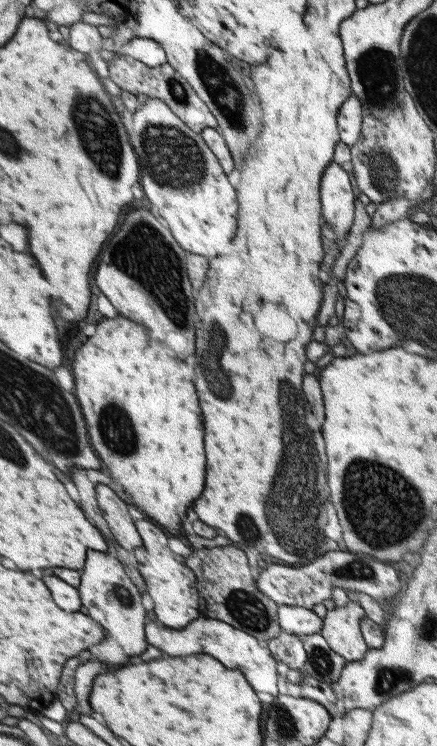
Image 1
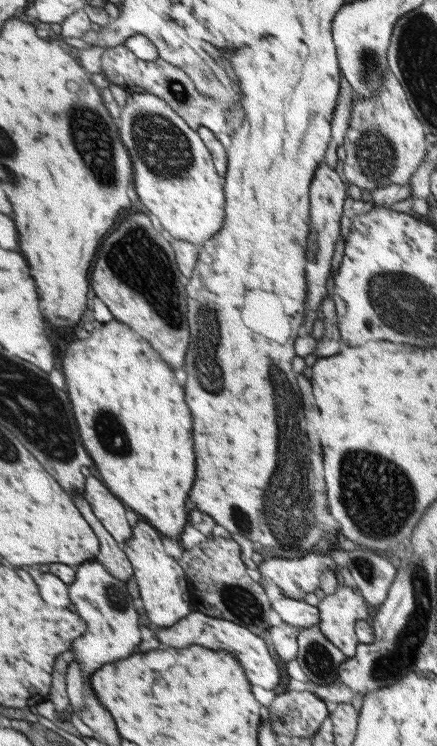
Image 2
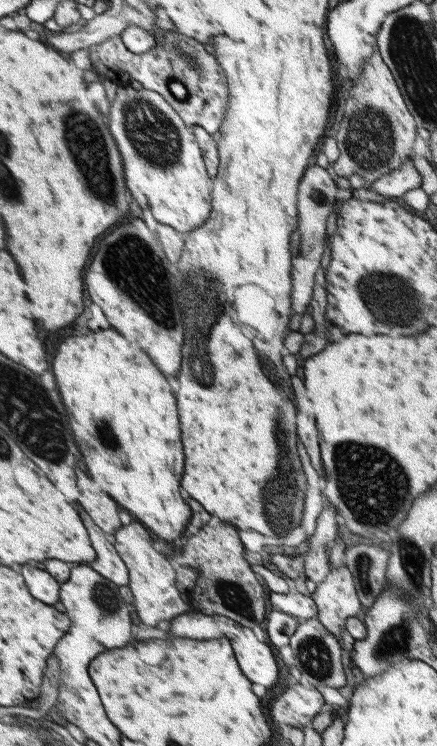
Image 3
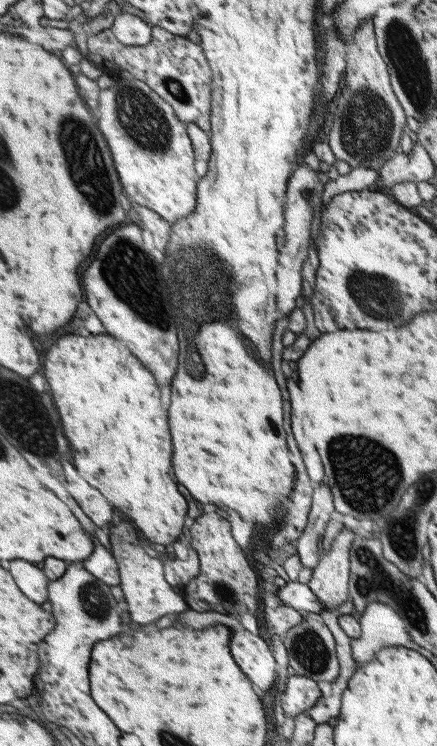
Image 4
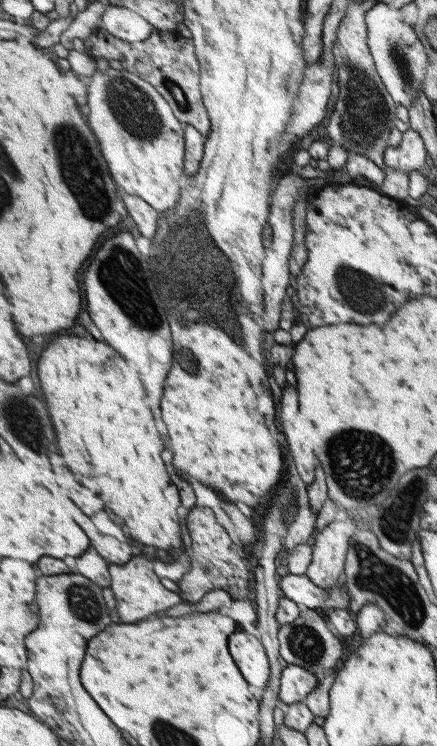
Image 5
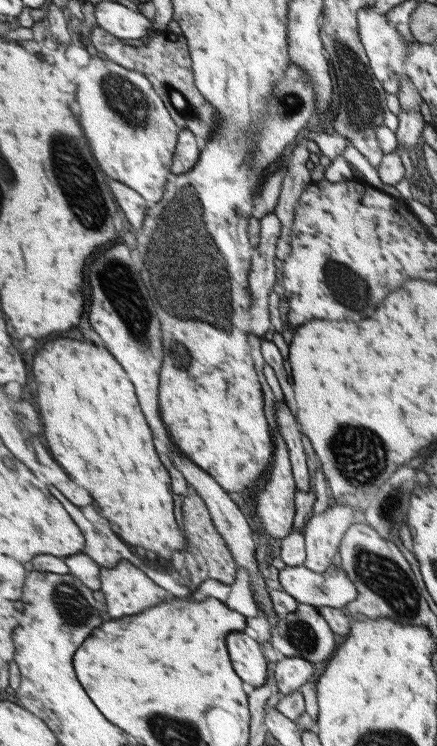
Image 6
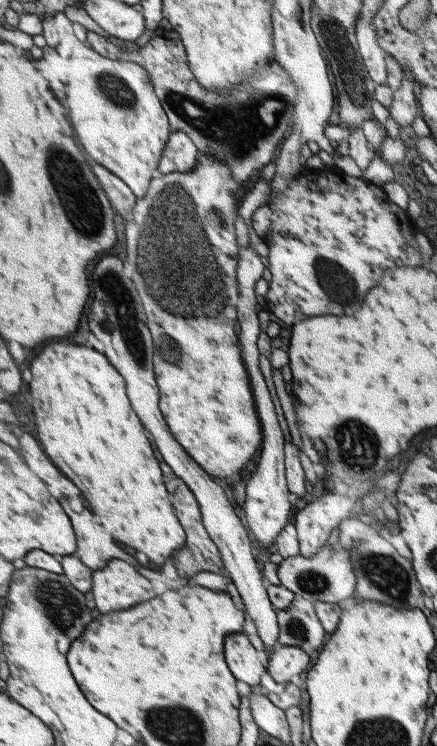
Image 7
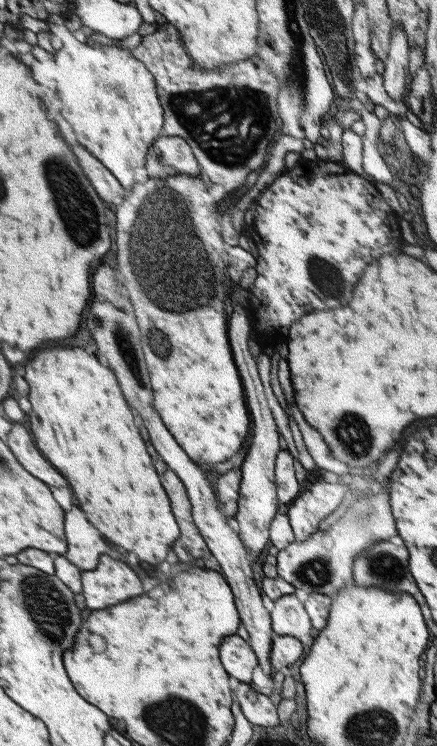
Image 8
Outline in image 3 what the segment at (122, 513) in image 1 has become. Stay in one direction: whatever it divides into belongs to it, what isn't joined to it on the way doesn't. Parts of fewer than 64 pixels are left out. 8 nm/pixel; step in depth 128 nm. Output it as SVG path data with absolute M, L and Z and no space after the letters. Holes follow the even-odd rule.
M84 490L80 502L86 506L86 510L92 514L92 518L108 533L110 536L118 533L122 527L120 517L118 517L119 504L108 492L100 490Z

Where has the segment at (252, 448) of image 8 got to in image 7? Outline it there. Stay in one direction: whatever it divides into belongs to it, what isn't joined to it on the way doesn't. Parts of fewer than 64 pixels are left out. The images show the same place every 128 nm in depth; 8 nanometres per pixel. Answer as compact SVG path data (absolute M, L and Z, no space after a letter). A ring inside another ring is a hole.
M242 246L242 258L238 260L236 267L238 280L238 338L242 340L242 356L246 356L246 368L250 368L250 384L254 384L254 398L258 400L258 416L262 416L262 432L266 432L266 440L262 440L262 452L258 454L258 461L254 464L254 470L246 481L246 498L243 503L243 512L246 514L246 528L250 528L250 534L254 534L254 540L260 547L269 547L275 543L275 538L282 528L288 524L288 516L292 510L293 497L288 490L284 465L285 440L282 430L276 420L274 402L270 400L266 380L262 378L262 372L258 368L258 348L256 340L260 334L260 322L258 322L258 310L256 310L256 288L254 282L262 278L264 264L260 255L252 247Z

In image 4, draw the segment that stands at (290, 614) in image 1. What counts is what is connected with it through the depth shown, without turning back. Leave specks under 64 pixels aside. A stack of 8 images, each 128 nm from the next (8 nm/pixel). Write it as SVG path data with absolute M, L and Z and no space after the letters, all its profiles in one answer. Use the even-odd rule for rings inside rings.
M286 581L286 585L280 587L276 595L284 605L301 612L302 616L308 613L319 614L325 608L313 589L300 581Z

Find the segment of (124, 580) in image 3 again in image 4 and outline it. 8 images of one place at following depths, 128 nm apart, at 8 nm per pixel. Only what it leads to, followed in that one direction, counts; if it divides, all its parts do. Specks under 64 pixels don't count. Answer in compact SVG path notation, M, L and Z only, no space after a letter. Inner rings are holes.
M94 536L94 542L97 547L94 551L94 555L87 561L83 562L84 566L94 574L98 576L100 580L104 580L106 584L110 586L118 586L120 584L120 568L118 568L118 560L114 556L112 548L104 546L100 538Z

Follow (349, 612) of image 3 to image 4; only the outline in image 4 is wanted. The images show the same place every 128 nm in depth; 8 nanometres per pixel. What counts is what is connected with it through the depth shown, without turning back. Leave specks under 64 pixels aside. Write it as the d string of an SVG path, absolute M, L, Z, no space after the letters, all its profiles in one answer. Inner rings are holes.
M343 528L334 538L330 550L322 550L320 561L314 567L308 585L324 603L323 610L337 608L350 597L349 550L356 535L352 530Z

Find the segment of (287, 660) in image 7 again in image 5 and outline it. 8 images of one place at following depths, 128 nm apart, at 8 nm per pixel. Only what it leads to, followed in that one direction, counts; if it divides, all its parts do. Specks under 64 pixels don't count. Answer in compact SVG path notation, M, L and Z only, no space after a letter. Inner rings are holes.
M290 664L282 669L279 700L282 706L303 701L318 684L316 675L308 669Z

